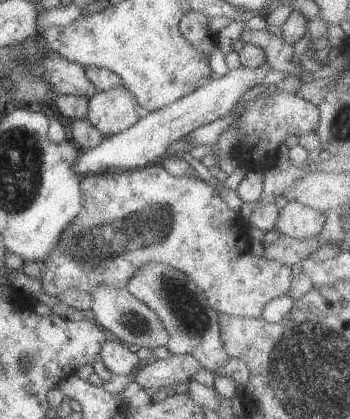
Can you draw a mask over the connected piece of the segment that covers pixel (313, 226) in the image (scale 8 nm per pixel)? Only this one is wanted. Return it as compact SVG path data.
M289 200L279 211L278 222L274 229L284 237L308 240L322 232L325 221L325 212L300 204L295 200Z

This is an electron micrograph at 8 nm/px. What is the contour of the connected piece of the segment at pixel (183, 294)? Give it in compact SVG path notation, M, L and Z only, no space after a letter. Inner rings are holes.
M157 262L143 264L128 280L127 289L134 298L147 304L160 316L166 332L170 334L170 340L165 346L173 355L190 353L190 356L194 356L200 366L210 370L214 377L224 375L221 369L230 357L222 344L222 333L218 324L219 312L210 308L208 298L204 298L204 292L194 282L187 280L184 272Z

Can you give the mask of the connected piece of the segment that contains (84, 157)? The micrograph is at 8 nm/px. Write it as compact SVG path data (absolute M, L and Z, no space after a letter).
M264 62L258 68L241 66L229 70L225 76L214 76L190 94L186 94L161 109L150 111L148 116L139 118L138 122L130 128L110 135L110 138L103 138L102 142L94 148L83 150L76 158L76 162L72 164L72 172L76 172L82 178L85 175L98 174L106 170L133 170L159 161L170 144L187 136L196 128L228 115L250 88L262 82L262 78L268 74L270 69L270 64Z

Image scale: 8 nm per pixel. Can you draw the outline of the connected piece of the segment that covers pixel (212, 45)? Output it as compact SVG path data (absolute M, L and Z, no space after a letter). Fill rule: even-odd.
M190 10L184 13L179 20L179 31L194 48L200 50L200 54L210 54L218 45L218 31L208 26L208 16L202 12Z

